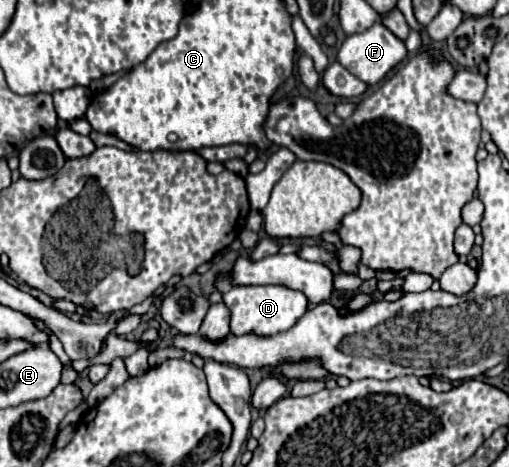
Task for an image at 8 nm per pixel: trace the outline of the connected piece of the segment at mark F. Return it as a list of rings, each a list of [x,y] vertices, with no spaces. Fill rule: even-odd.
[[[376,21],[370,29],[346,37],[338,51],[338,61],[358,79],[362,79],[368,85],[376,85],[380,79],[386,77],[390,69],[394,69],[404,57],[408,55],[406,45],[402,39],[398,39],[390,29],[386,29],[380,21]]]

